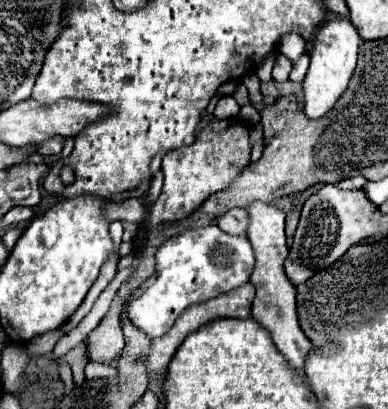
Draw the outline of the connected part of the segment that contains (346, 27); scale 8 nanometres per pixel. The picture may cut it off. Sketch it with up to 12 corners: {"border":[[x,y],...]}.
{"border":[[348,17],[316,33],[302,81],[306,117],[346,91],[362,39]]}

